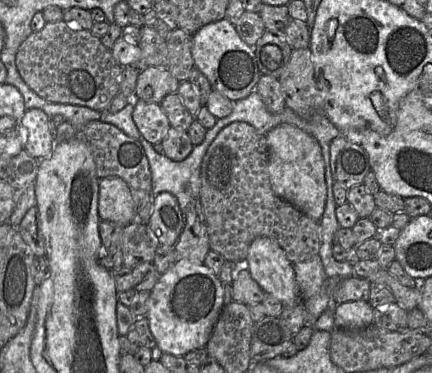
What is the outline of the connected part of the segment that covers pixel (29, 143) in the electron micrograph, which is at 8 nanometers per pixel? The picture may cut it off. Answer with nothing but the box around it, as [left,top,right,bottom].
[22,109,55,160]

